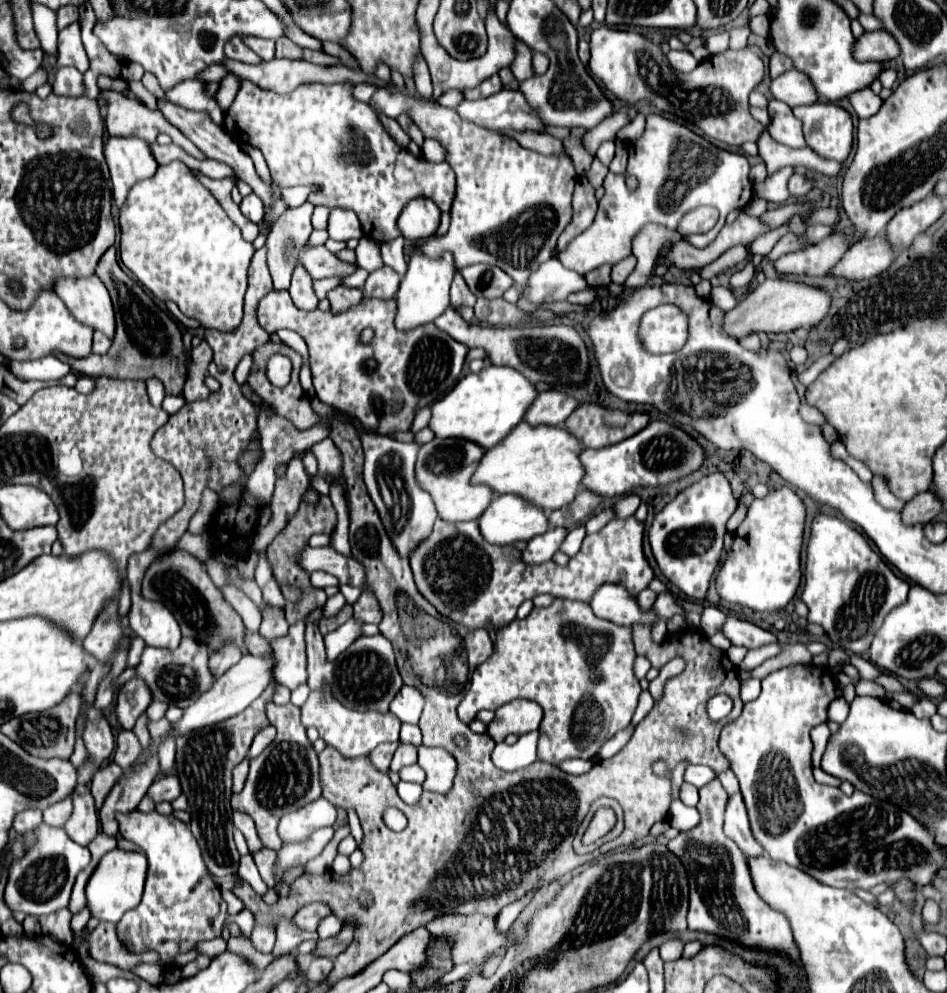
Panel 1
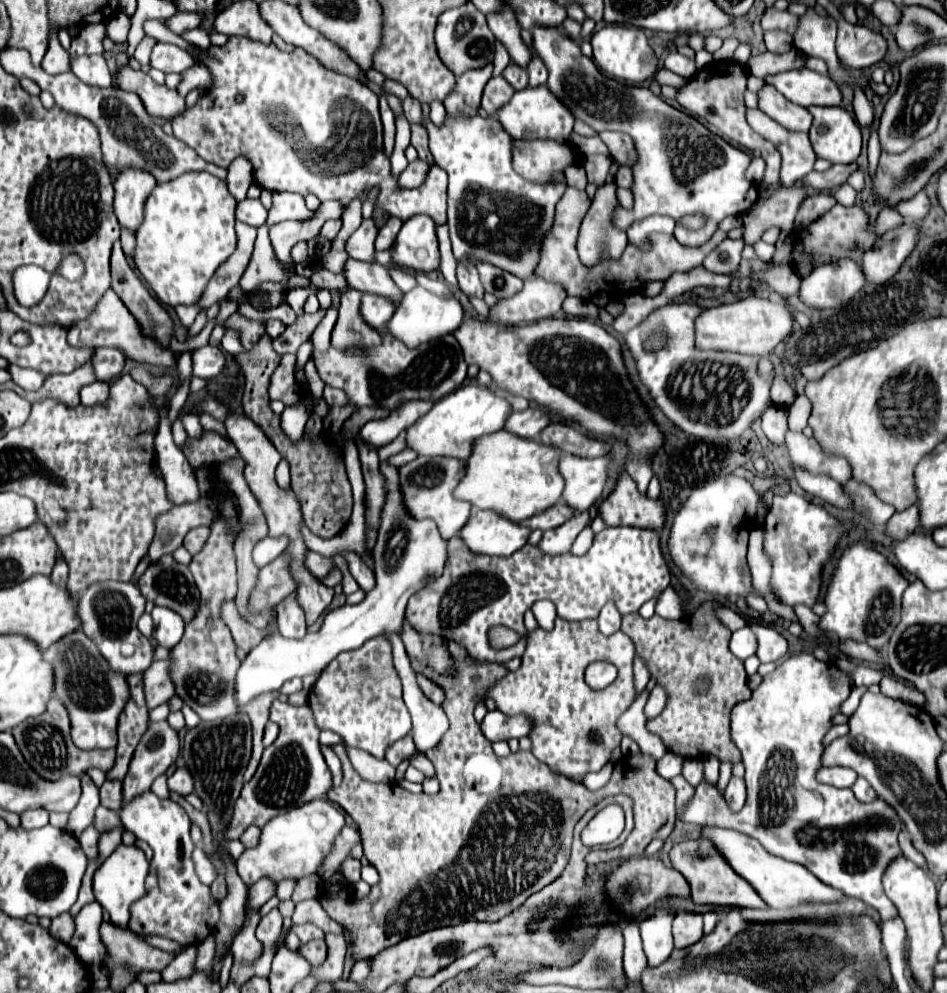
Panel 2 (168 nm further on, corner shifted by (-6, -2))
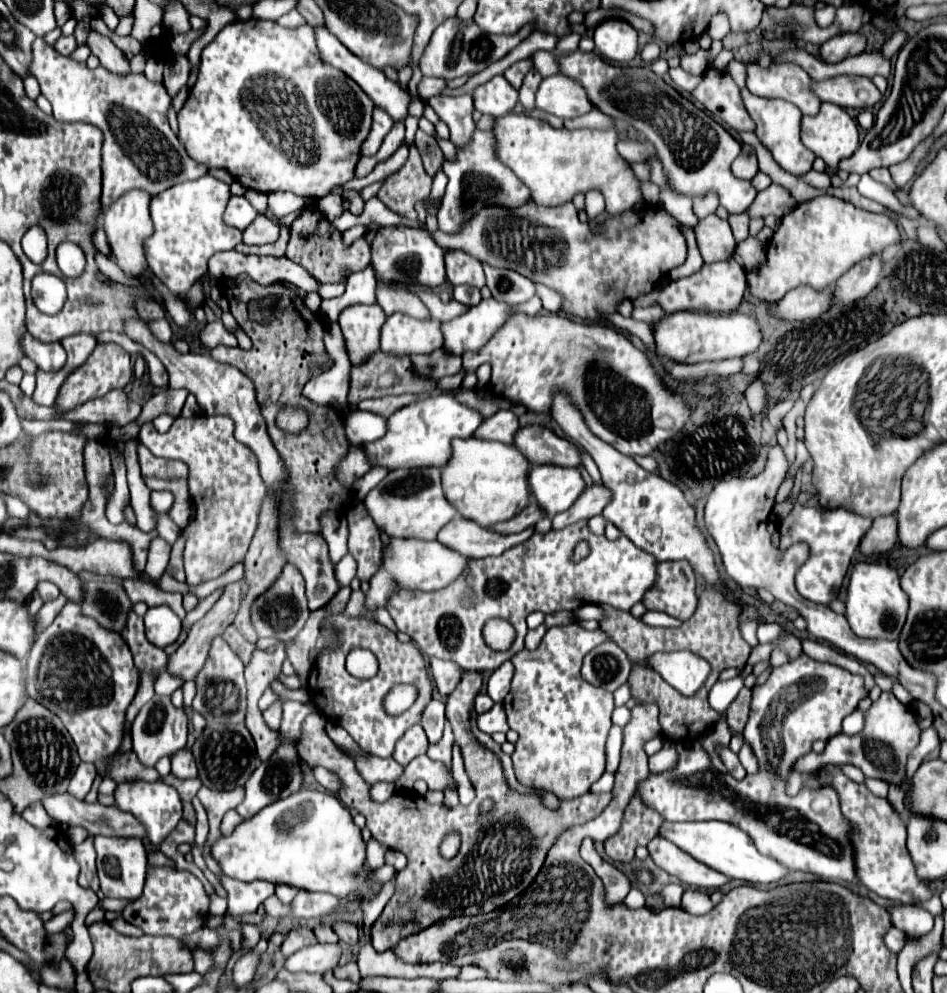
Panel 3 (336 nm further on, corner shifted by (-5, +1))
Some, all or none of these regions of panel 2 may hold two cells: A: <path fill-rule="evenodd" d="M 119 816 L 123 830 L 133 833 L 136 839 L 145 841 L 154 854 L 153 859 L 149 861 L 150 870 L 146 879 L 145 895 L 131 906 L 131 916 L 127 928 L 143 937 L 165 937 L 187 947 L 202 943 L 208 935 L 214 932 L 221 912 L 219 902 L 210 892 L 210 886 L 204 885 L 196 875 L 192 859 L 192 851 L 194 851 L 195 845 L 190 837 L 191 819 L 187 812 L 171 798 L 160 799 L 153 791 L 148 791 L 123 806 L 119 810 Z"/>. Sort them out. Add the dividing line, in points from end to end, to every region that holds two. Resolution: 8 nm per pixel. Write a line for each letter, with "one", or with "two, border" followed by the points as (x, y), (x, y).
A: one

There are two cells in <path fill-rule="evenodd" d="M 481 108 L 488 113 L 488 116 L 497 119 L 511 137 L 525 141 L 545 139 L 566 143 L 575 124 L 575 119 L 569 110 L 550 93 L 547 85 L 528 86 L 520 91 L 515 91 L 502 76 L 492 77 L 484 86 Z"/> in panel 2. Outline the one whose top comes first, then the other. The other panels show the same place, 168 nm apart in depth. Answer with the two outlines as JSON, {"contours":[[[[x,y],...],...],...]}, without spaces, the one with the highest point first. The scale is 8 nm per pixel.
{"contours":[[[[495,76],[488,80],[484,86],[484,91],[481,97],[481,108],[488,113],[488,116],[493,116],[494,112],[502,105],[510,102],[515,90],[507,83],[502,76]]],[[[547,85],[528,86],[520,91],[515,91],[510,102],[496,110],[493,117],[498,120],[498,123],[501,123],[506,133],[509,133],[511,137],[525,141],[545,139],[566,143],[575,124],[575,119],[569,110],[550,93]]]]}

